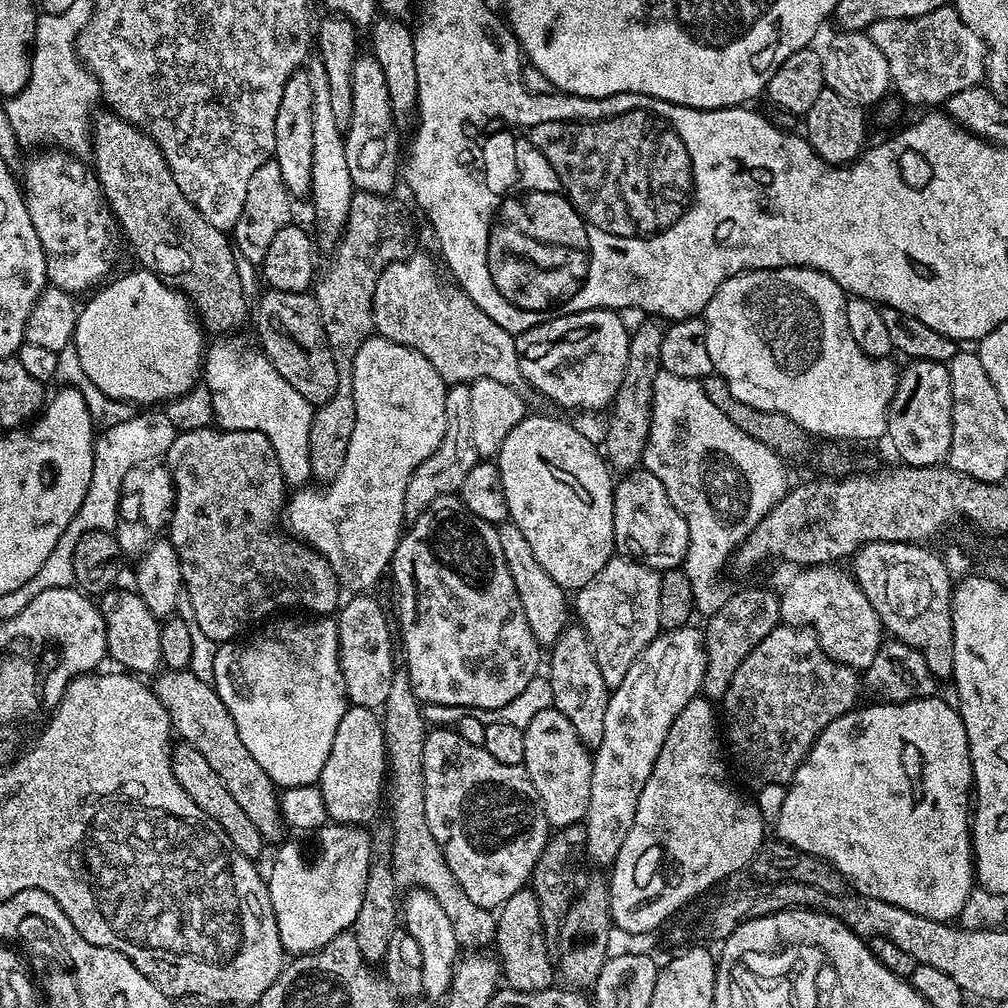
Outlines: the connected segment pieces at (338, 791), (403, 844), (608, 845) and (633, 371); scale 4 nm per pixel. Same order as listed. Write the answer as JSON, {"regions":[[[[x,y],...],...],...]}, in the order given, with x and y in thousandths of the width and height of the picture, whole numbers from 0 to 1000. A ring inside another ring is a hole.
{"regions":[[[[346,700],[335,716],[335,724],[331,724],[331,740],[327,740],[327,752],[323,752],[315,775],[326,814],[354,819],[364,818],[364,813],[372,814],[373,805],[379,802],[386,760],[380,713],[368,702]]],[[[421,784],[392,786],[391,788],[385,786],[383,806],[384,802],[386,808],[389,809],[387,811],[389,819],[389,862],[391,863],[394,882],[418,881],[427,887],[431,887],[431,891],[435,891],[435,899],[438,899],[438,903],[442,903],[442,911],[446,911],[446,919],[450,919],[450,927],[457,941],[483,941],[492,932],[493,906],[487,901],[479,901],[470,895],[466,895],[466,891],[462,891],[462,883],[458,883],[458,879],[454,879],[454,871],[450,871],[446,859],[442,859],[442,851],[438,847],[435,835],[431,835],[431,827],[427,827],[427,815],[423,815],[423,788]]],[[[687,622],[670,623],[667,627],[656,626],[650,635],[645,636],[640,641],[638,649],[632,653],[629,661],[625,661],[625,665],[621,665],[621,673],[617,673],[617,681],[606,684],[603,699],[601,700],[601,721],[597,724],[597,736],[589,743],[589,749],[587,751],[585,800],[583,801],[583,809],[577,814],[581,823],[581,835],[577,841],[578,844],[583,844],[584,851],[591,857],[605,859],[611,854],[613,843],[617,843],[617,835],[621,835],[621,827],[629,815],[629,804],[633,798],[633,792],[637,788],[637,780],[641,780],[641,772],[645,772],[645,764],[649,764],[649,756],[653,752],[653,744],[657,744],[657,736],[661,736],[661,728],[665,728],[665,720],[669,716],[669,712],[673,712],[673,708],[677,708],[681,696],[691,693],[692,688],[695,686],[698,665],[698,637],[695,624],[693,622],[691,624]]],[[[640,316],[639,321],[633,323],[633,327],[629,327],[624,332],[621,367],[617,371],[617,379],[611,388],[611,395],[605,402],[607,414],[604,415],[603,426],[599,429],[598,451],[604,461],[615,470],[628,467],[638,457],[639,443],[645,431],[647,392],[651,378],[657,373],[655,356],[659,334],[659,325],[651,322],[647,317],[650,316]]]]}

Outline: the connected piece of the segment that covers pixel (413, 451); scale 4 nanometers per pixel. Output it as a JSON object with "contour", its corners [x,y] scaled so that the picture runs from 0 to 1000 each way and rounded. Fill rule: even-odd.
{"contour":[[[369,331],[361,337],[349,357],[351,427],[347,432],[346,446],[342,458],[333,474],[320,482],[302,482],[285,493],[280,512],[286,515],[285,527],[297,534],[306,543],[317,548],[325,555],[338,584],[349,589],[369,585],[377,570],[386,566],[389,551],[403,524],[401,499],[403,478],[407,470],[438,438],[442,431],[442,379],[410,345]]]}

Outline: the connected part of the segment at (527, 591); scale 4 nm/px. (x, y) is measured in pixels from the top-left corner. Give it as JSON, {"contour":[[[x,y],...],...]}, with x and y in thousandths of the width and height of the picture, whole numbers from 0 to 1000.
{"contour":[[[501,518],[492,525],[494,530],[494,542],[498,554],[502,554],[502,563],[506,565],[506,573],[510,573],[510,585],[514,585],[514,597],[518,597],[518,609],[522,609],[522,617],[526,617],[526,625],[530,633],[535,637],[537,644],[547,644],[552,638],[562,616],[565,611],[565,591],[542,565],[534,554],[530,554],[530,546],[526,546],[526,538],[522,538],[518,526],[507,518]]]}

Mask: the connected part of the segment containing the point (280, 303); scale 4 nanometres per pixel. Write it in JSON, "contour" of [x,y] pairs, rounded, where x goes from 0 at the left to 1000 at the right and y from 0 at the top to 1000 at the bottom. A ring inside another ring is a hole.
{"contour":[[[266,288],[263,291],[258,303],[252,306],[257,344],[272,367],[276,367],[276,371],[280,371],[280,375],[284,375],[284,379],[288,379],[288,383],[292,383],[292,387],[304,395],[304,399],[316,403],[327,398],[335,387],[336,368],[319,327],[319,315],[315,312],[313,297],[306,290]]]}

